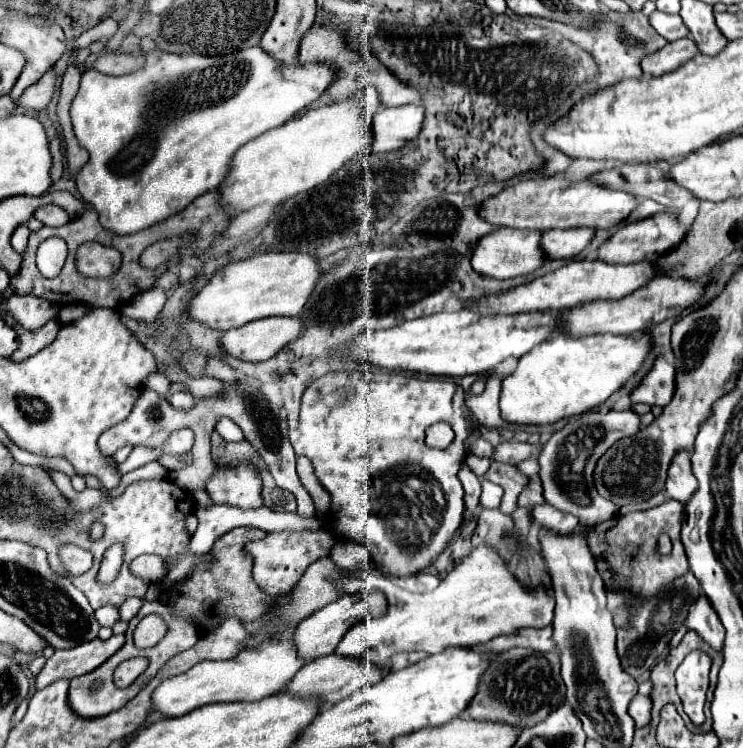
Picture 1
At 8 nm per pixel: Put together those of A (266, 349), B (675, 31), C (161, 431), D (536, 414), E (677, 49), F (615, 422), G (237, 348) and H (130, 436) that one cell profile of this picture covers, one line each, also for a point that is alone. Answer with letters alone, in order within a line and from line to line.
A G
B
C H
D
E
F

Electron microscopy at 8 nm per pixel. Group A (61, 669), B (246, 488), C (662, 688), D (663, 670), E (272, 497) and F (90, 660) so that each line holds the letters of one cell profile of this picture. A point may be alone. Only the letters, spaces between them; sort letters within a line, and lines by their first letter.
A F
B
C D
E

